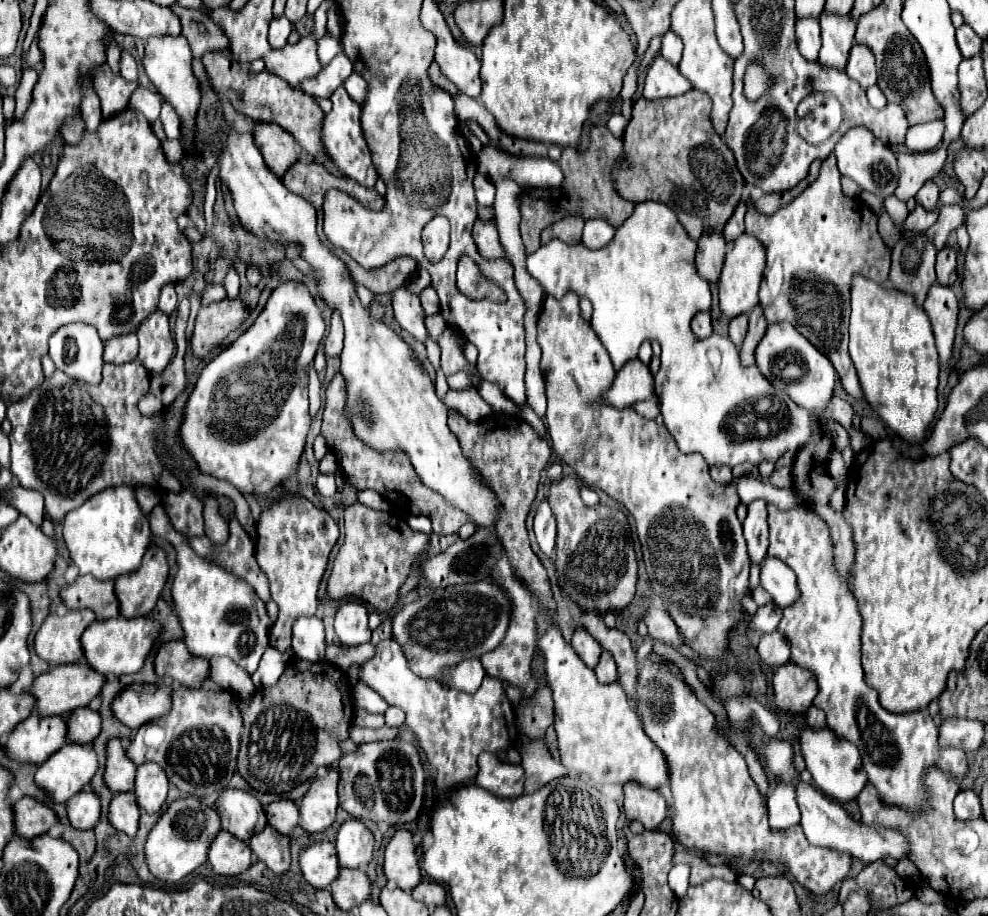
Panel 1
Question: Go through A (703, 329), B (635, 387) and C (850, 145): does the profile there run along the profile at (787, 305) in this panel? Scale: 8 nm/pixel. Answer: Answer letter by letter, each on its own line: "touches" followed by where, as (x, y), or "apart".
A: apart
B: apart
C: touches (837, 164)

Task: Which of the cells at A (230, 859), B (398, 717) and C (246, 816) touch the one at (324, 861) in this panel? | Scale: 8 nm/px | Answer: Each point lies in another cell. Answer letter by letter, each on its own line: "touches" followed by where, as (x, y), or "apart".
A: apart
B: apart
C: apart

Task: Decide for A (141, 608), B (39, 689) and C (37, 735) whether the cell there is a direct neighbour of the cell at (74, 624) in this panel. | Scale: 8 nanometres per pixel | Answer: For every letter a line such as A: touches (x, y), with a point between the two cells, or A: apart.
A: apart
B: touches (68, 663)
C: apart

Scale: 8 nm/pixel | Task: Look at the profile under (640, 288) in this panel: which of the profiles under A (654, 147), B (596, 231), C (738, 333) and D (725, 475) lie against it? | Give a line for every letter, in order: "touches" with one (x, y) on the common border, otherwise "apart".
A: touches (675, 215)
B: touches (598, 248)
C: touches (733, 342)
D: touches (721, 465)

